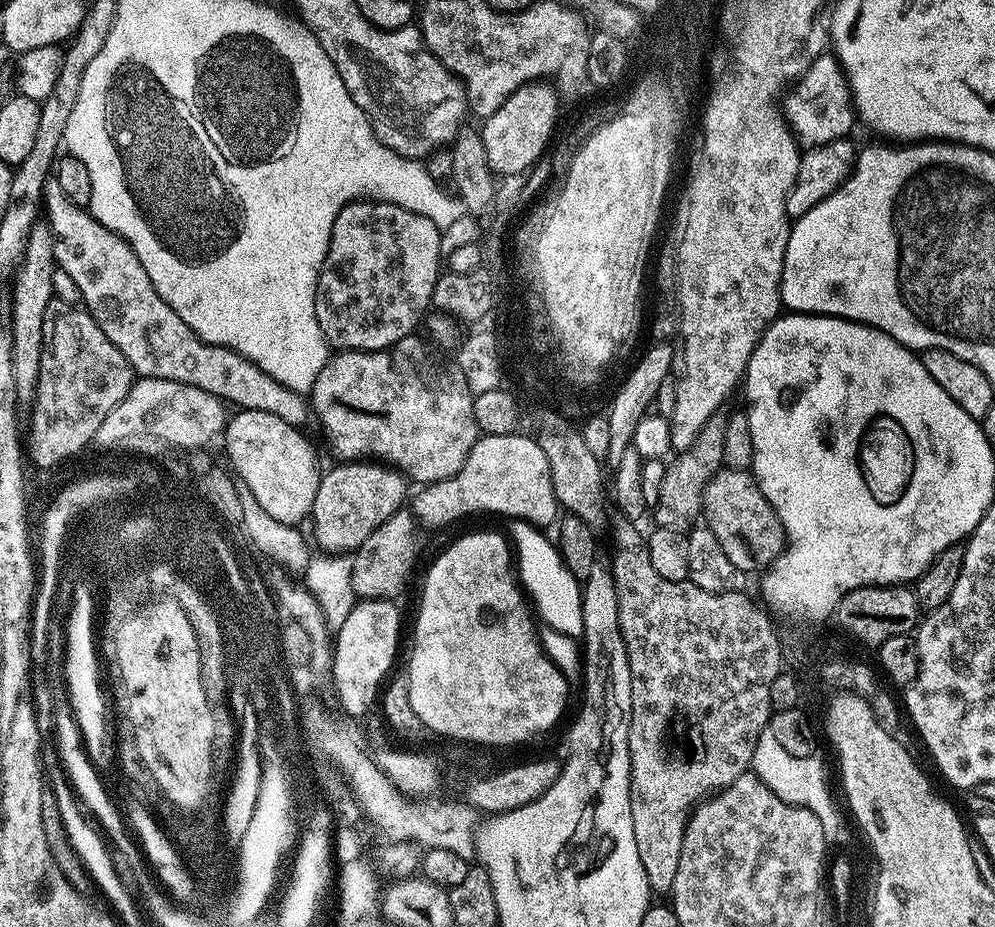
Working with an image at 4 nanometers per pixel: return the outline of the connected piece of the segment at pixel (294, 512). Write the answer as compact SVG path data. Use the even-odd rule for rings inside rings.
M245 408L235 413L237 416L227 421L222 433L224 448L228 451L231 471L238 477L239 483L250 486L250 494L258 498L258 506L270 514L270 518L278 518L278 522L299 525L300 520L309 519L314 506L314 494L318 494L318 486L322 475L322 468L316 465L316 452L312 444L303 436L301 429L295 424L282 422L269 412L250 410Z

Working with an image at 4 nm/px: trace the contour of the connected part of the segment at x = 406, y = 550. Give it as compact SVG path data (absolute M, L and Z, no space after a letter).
M401 510L394 513L351 557L352 586L360 600L391 600L408 584L412 576L412 567L416 564L416 528L417 521L411 511Z

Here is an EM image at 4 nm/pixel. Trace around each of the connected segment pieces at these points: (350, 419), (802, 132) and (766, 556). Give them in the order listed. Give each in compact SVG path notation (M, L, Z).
M416 334L407 336L394 346L383 348L377 352L337 351L326 362L326 366L322 366L322 370L314 382L310 393L310 408L314 413L314 420L320 423L320 428L324 431L324 436L328 439L329 446L340 455L339 459L341 461L360 462L365 458L371 458L373 461L383 462L385 465L399 470L409 481L415 482L417 480L417 485L423 486L426 484L437 484L439 480L445 480L454 474L458 474L458 470L462 470L470 450L476 445L481 431L474 422L473 394L469 386L467 386L466 379L463 378L461 370L456 367L455 363L448 361L447 364L438 353L432 352L431 346L426 341L419 340L418 337L419 335Z
M825 54L814 58L804 75L787 89L782 100L782 115L799 147L804 150L845 139L849 135L852 120L854 124L852 92L848 89L848 78L835 55Z
M721 467L704 488L702 520L718 538L723 553L738 570L747 574L763 573L784 550L786 537L784 527L770 502L756 485L756 477L743 468Z

